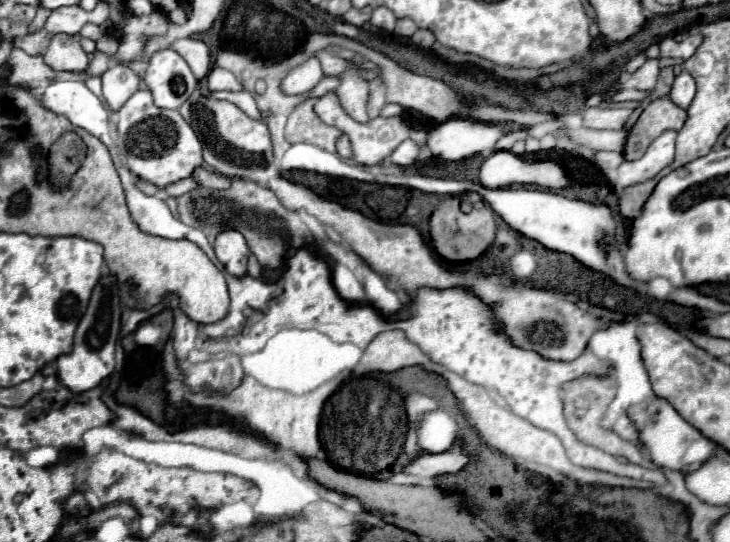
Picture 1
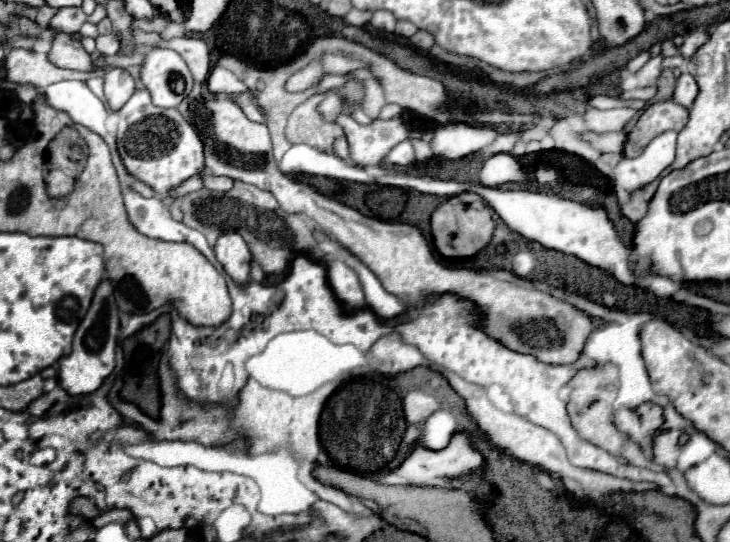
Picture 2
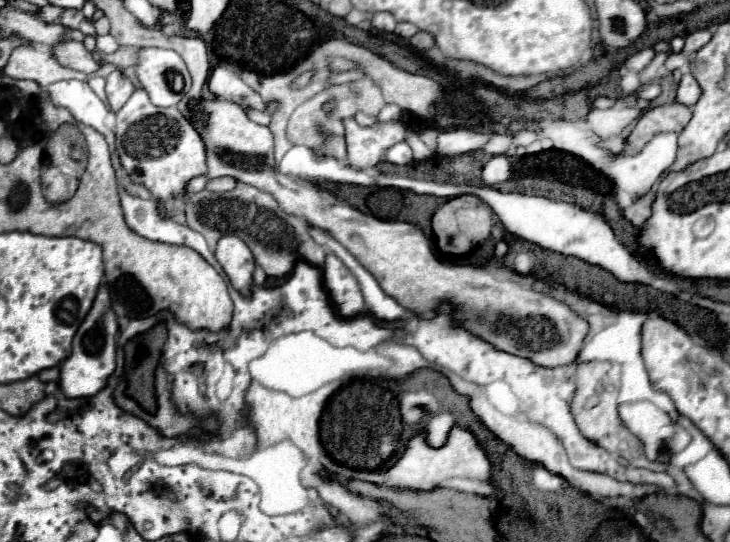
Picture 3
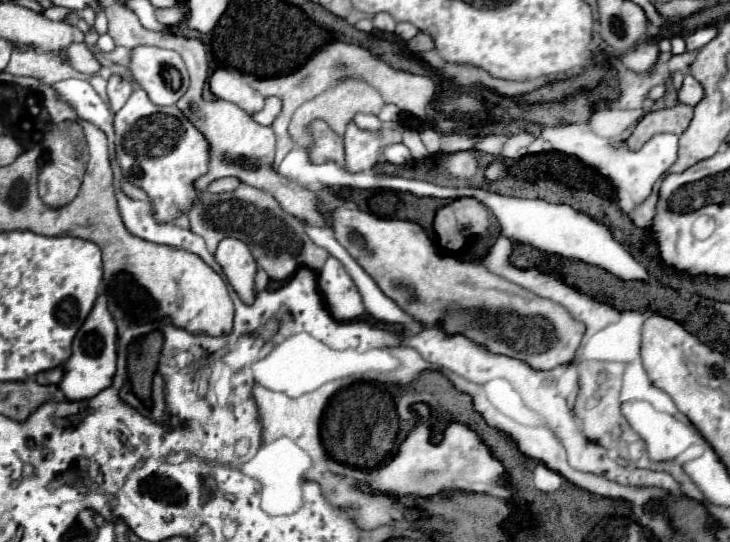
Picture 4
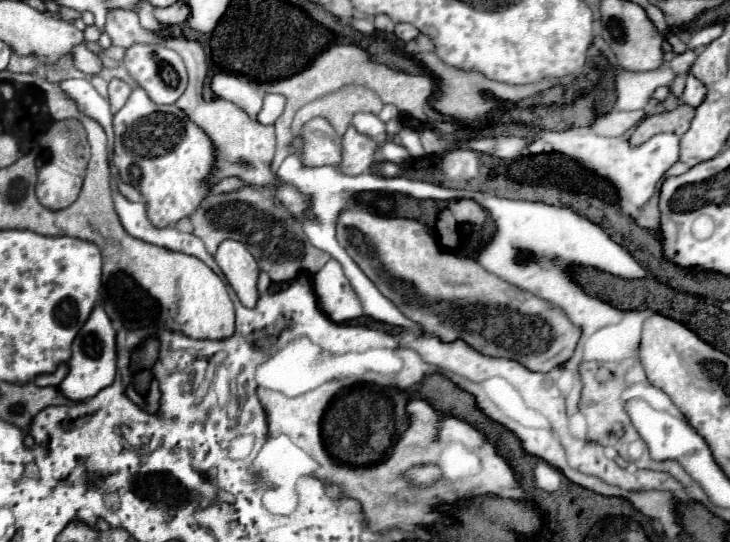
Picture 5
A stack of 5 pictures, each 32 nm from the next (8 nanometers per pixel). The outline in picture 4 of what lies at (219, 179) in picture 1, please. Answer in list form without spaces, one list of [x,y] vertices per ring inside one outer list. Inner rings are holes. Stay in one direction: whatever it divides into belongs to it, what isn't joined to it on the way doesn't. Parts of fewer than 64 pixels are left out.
[[[220,178],[208,186],[208,192],[230,192],[236,190],[242,182],[238,178]]]

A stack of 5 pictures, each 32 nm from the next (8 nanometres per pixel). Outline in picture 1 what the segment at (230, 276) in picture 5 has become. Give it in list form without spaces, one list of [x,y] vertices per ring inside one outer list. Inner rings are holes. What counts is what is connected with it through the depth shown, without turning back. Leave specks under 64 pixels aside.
[[[224,230],[218,234],[214,242],[216,258],[224,264],[224,268],[234,274],[236,278],[242,278],[242,274],[248,274],[248,244],[244,236],[236,230]]]

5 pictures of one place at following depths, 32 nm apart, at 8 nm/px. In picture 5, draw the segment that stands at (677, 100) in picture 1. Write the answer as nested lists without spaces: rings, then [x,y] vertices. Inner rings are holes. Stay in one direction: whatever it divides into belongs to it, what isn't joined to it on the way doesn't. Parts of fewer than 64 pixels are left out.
[[[688,76],[686,80],[686,88],[684,88],[684,104],[692,106],[692,108],[698,108],[706,98],[706,86],[702,86],[702,82],[698,82],[698,78],[694,76]]]

